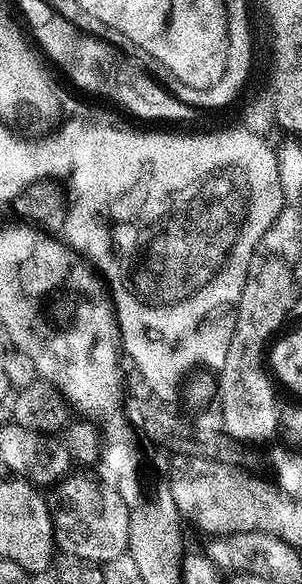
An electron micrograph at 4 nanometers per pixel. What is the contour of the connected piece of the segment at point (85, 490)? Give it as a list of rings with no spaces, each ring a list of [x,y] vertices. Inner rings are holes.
[[[76,472],[59,481],[50,505],[56,549],[65,556],[82,558],[96,564],[125,556],[129,543],[129,508],[120,495],[105,489],[97,476]]]

